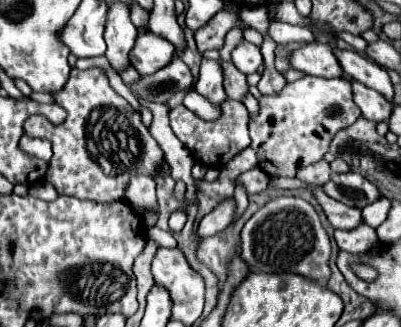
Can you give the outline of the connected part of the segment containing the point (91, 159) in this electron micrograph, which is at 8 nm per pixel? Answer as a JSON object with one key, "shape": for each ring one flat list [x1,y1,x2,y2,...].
{"shape":[[72,68,66,88,56,92,56,102,68,112,64,124,54,126,44,116,36,114,28,116,22,128,26,136,52,142,54,154,46,170,46,180,52,182,58,194,92,202,118,202,122,200,130,176,148,174,156,178,164,152,142,124,138,110,110,88,102,68]]}

